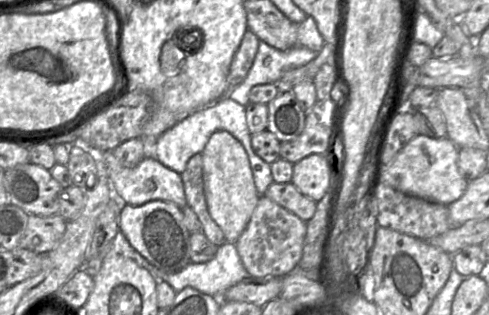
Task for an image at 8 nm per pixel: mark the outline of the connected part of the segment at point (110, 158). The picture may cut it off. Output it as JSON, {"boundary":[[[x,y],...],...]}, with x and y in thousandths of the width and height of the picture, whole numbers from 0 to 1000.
{"boundary":[[[229,479],[196,486],[229,594],[237,600],[260,648],[288,654],[307,638],[327,635],[356,644],[368,660],[382,651],[370,552],[335,527],[315,495],[299,495],[280,527],[258,533],[233,498]]]}

